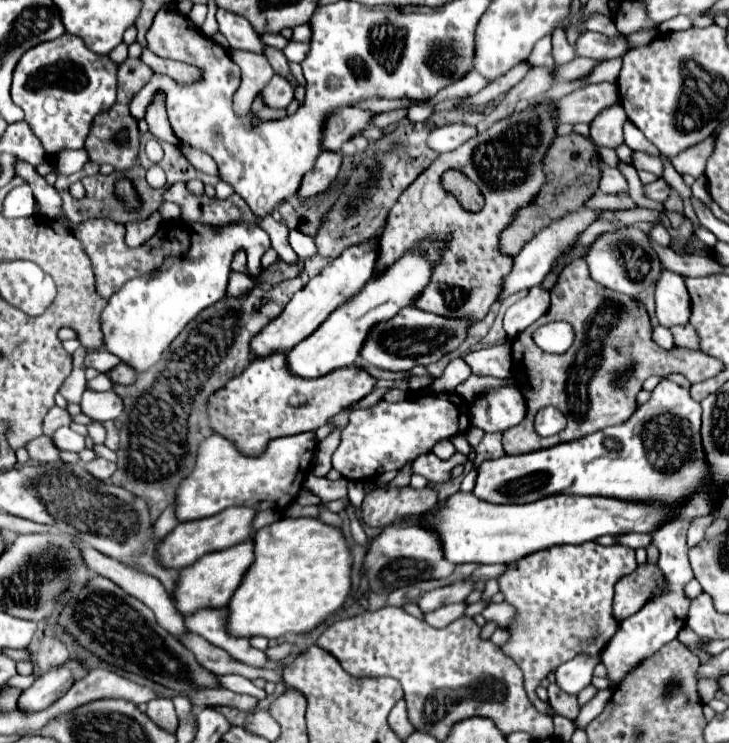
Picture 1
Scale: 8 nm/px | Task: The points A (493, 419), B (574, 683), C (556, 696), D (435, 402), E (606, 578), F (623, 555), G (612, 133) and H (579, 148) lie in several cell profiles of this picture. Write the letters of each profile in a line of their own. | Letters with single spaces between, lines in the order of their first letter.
A
B
C
D
E F
G
H

